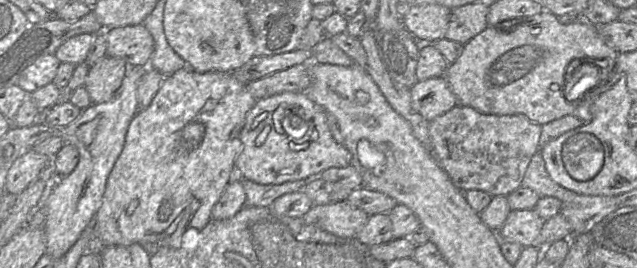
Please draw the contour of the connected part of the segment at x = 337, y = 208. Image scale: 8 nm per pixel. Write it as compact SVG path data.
M346 200L313 205L302 216L306 224L314 225L341 238L357 238L369 215Z

